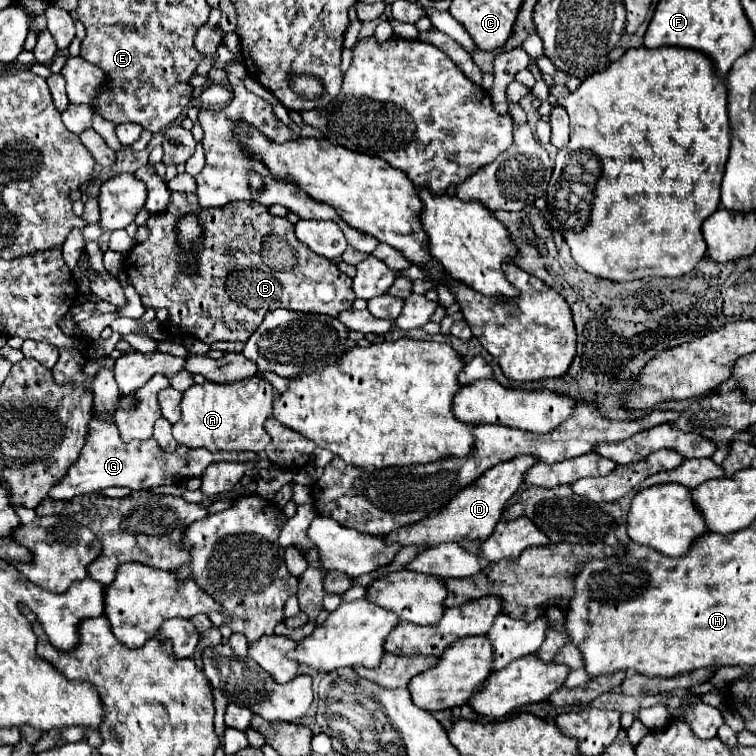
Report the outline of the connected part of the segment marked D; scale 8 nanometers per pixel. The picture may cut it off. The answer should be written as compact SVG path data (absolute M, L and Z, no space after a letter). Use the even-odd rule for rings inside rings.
M514 457L510 461L498 463L494 469L488 469L474 485L468 485L442 513L434 513L430 521L422 521L422 525L414 525L414 529L400 529L398 533L390 533L386 537L390 543L400 545L440 545L440 543L460 543L462 539L486 539L494 531L494 525L502 519L506 503L520 489L526 477L526 469L530 469L538 457Z

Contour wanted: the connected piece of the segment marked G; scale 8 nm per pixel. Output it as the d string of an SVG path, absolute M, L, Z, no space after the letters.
M92 417L90 419L90 437L86 439L86 445L78 457L78 461L68 469L66 477L62 483L54 485L50 491L52 499L62 499L68 501L76 495L84 493L94 493L106 487L128 487L130 491L140 491L140 489L154 489L160 485L170 485L170 483L184 483L184 479L190 477L202 477L208 465L216 461L232 461L232 463L248 463L254 461L256 455L248 451L208 451L208 449L190 449L186 445L178 445L174 453L164 451L154 437L144 439L144 441L122 441L118 435L118 429L110 419L102 421Z

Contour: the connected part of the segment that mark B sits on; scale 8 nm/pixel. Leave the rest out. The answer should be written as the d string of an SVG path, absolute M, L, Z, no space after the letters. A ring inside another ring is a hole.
M172 193L170 205L166 207L166 211L164 211L162 215L158 215L158 217L150 217L150 219L148 219L148 229L150 229L148 239L142 241L142 243L138 243L138 245L134 245L132 251L130 251L130 253L126 255L126 259L124 259L124 269L126 269L128 277L130 277L136 293L140 295L140 299L142 299L142 303L144 303L146 307L154 307L154 309L166 307L166 309L170 311L170 323L168 323L168 325L170 325L170 329L172 329L174 333L194 335L196 339L200 339L200 341L204 341L204 343L208 343L208 345L214 343L214 341L242 341L242 343L248 341L248 337L250 337L250 335L258 329L258 325L262 323L264 315L266 315L268 311L274 311L274 309L280 309L280 307L290 309L290 311L320 313L320 315L338 317L338 313L344 311L344 309L350 309L350 307L352 307L352 301L356 299L356 297L354 297L354 291L352 291L352 279L346 277L344 273L340 273L334 263L326 261L324 257L318 257L316 253L310 253L310 249L306 249L306 245L302 245L302 243L294 237L294 225L292 225L286 217L274 217L274 215L270 215L270 213L268 213L268 207L264 207L264 205L250 205L250 201L236 201L236 203L224 205L224 207L204 209L204 207L198 205L198 199L196 199L194 193ZM186 215L194 215L194 217L200 221L200 225L202 225L202 239L194 245L194 253L192 253L192 261L194 261L194 265L198 267L198 269L194 269L194 273L186 273L186 269L182 269L182 253L184 253L184 249L182 249L182 245L180 245L180 241L178 241L178 239L180 239L180 233L176 231L176 229L178 229L178 219L182 219L182 217L186 217Z

